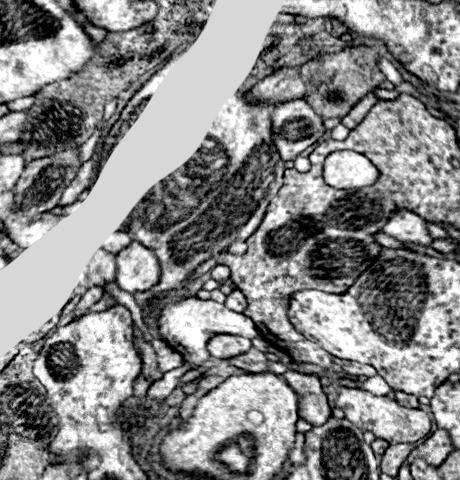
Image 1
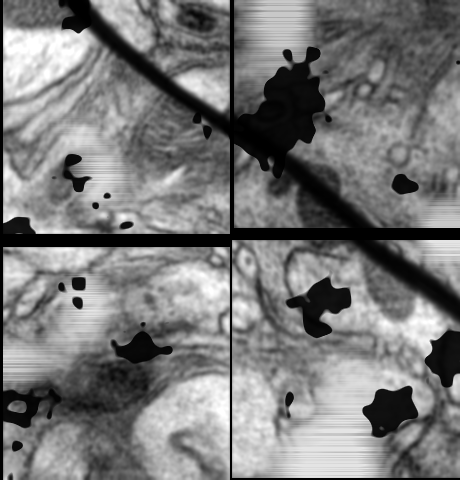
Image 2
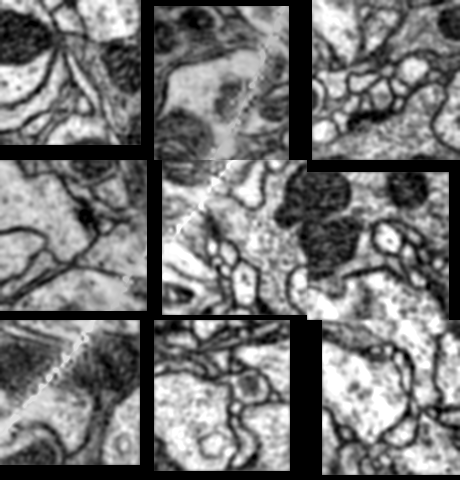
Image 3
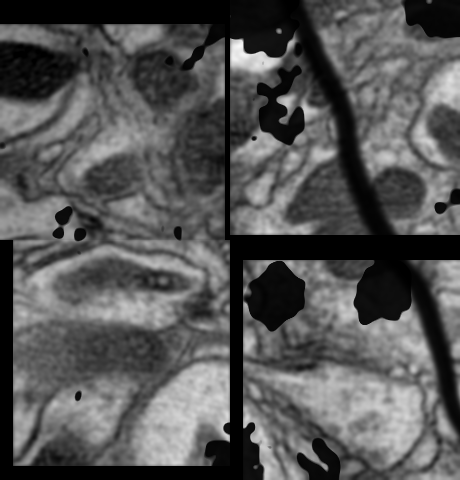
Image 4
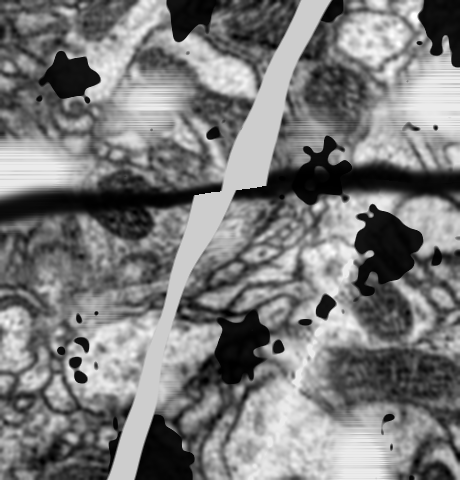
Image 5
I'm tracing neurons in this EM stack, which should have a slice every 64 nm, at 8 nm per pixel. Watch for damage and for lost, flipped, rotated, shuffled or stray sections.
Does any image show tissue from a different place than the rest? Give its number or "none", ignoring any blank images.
none

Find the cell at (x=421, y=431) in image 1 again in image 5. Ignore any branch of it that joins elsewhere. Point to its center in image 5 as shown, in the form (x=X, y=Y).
(x=108, y=365)

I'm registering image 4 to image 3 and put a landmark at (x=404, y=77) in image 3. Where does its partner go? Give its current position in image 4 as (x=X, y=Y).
(x=376, y=83)

